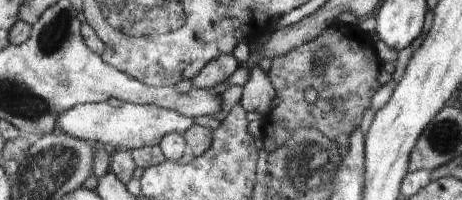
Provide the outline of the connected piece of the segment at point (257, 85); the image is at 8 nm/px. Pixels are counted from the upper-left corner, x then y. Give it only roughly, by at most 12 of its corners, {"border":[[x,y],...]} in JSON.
{"border":[[266,64],[251,68],[240,104],[267,120],[276,97]]}

